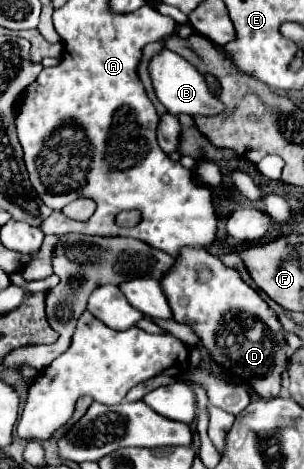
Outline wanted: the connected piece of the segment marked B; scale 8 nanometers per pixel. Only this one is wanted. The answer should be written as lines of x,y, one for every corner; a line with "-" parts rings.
164,50
150,62
150,76
152,84
156,88
158,100
166,106
166,110
174,116
178,114
190,114
190,116
218,116
226,110
226,106
220,102
218,94
210,88
204,74
198,72
196,66
186,62
182,56
178,56
172,50

